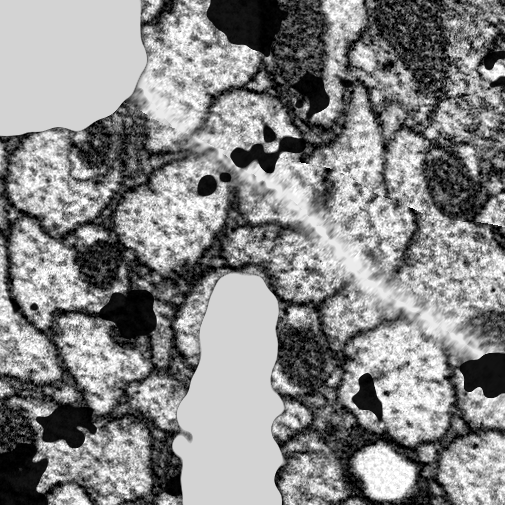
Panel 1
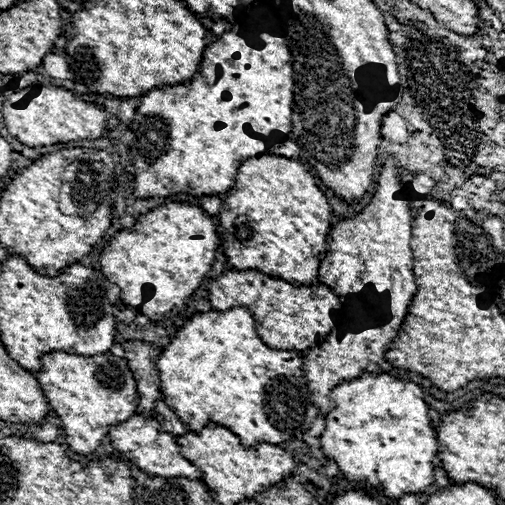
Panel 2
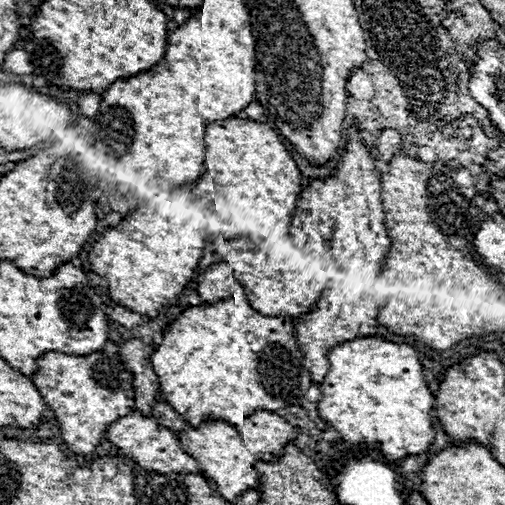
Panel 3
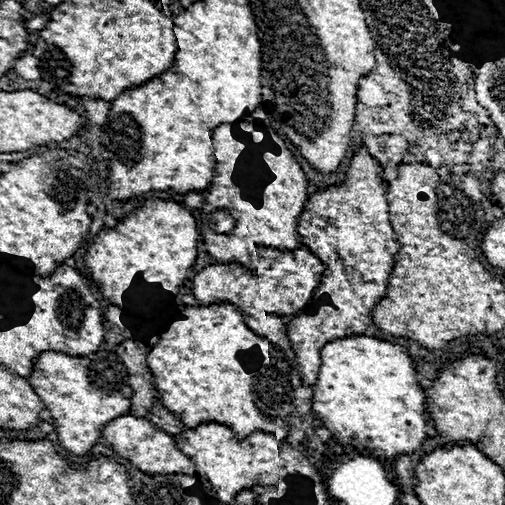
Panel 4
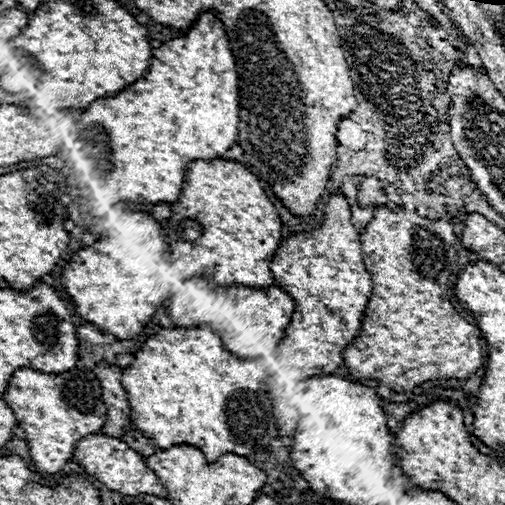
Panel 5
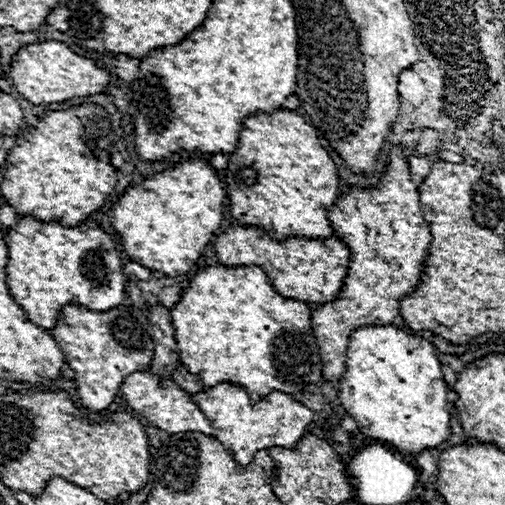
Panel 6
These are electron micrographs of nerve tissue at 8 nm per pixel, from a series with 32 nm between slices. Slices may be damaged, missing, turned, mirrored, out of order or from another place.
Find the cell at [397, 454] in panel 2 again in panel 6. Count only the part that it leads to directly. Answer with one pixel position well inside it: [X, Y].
[392, 385]

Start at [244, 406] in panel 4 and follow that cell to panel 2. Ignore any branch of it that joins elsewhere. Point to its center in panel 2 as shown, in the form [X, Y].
[216, 368]

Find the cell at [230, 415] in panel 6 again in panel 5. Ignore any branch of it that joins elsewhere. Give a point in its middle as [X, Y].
[198, 488]

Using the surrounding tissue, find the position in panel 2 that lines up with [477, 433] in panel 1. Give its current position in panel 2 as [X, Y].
[457, 483]

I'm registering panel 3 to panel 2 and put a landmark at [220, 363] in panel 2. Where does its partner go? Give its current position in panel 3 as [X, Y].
[212, 353]

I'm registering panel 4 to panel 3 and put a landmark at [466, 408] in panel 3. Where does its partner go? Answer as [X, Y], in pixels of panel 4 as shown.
[456, 404]

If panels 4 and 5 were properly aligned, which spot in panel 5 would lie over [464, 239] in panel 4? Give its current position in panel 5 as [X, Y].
[436, 280]

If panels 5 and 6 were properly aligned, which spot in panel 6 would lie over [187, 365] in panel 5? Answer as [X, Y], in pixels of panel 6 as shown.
[233, 301]

